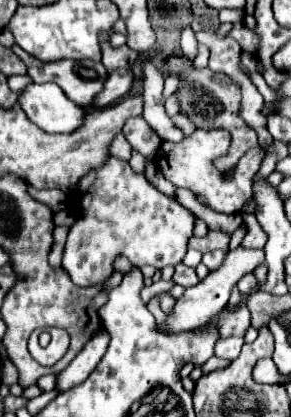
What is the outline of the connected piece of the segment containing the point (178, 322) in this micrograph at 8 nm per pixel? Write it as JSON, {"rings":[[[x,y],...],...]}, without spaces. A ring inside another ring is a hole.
{"rings":[[[243,246],[231,250],[217,270],[209,272],[209,276],[205,280],[201,280],[197,286],[185,290],[185,294],[175,304],[175,314],[167,318],[167,328],[171,328],[173,332],[183,332],[183,330],[195,330],[195,326],[203,326],[205,322],[209,322],[209,318],[213,318],[213,314],[219,314],[227,306],[233,286],[245,274],[253,272],[263,262],[265,262],[263,250],[253,250],[253,248],[243,248]]]}

